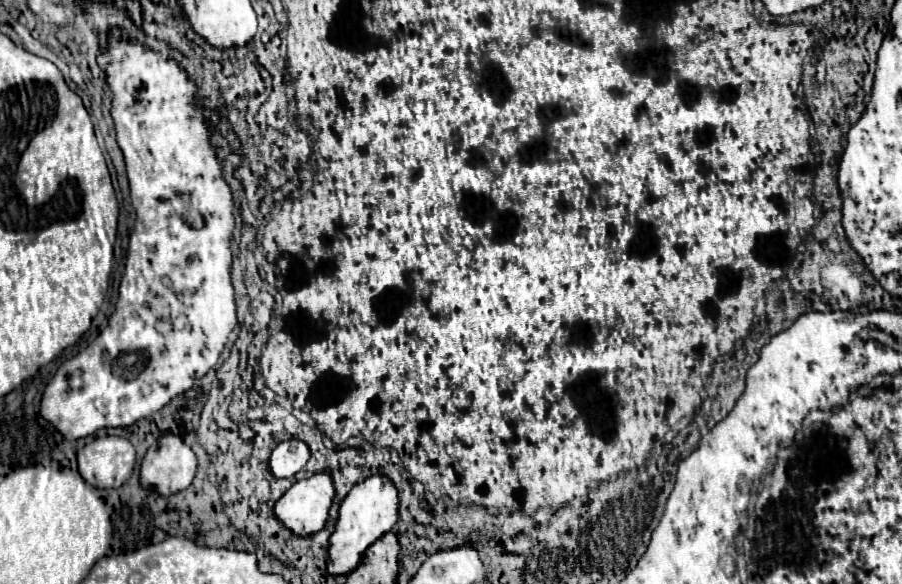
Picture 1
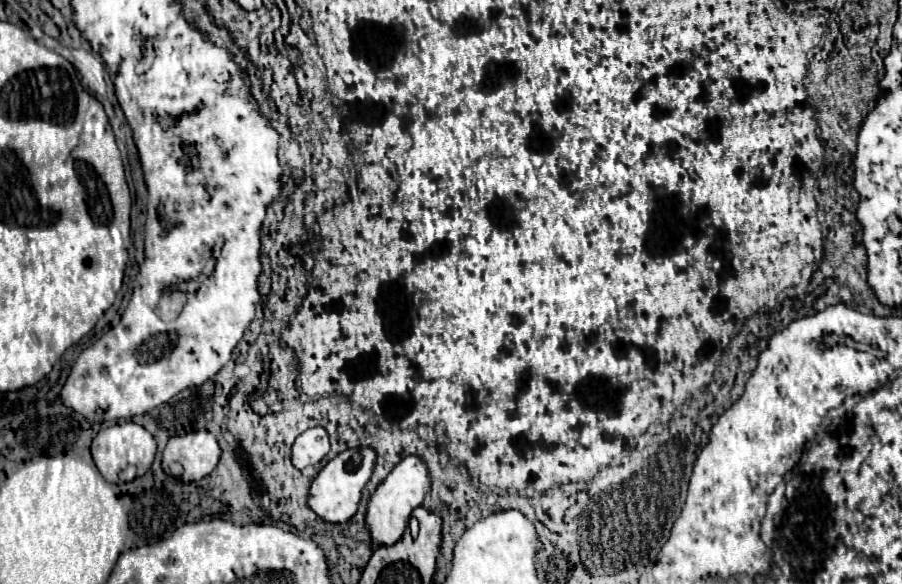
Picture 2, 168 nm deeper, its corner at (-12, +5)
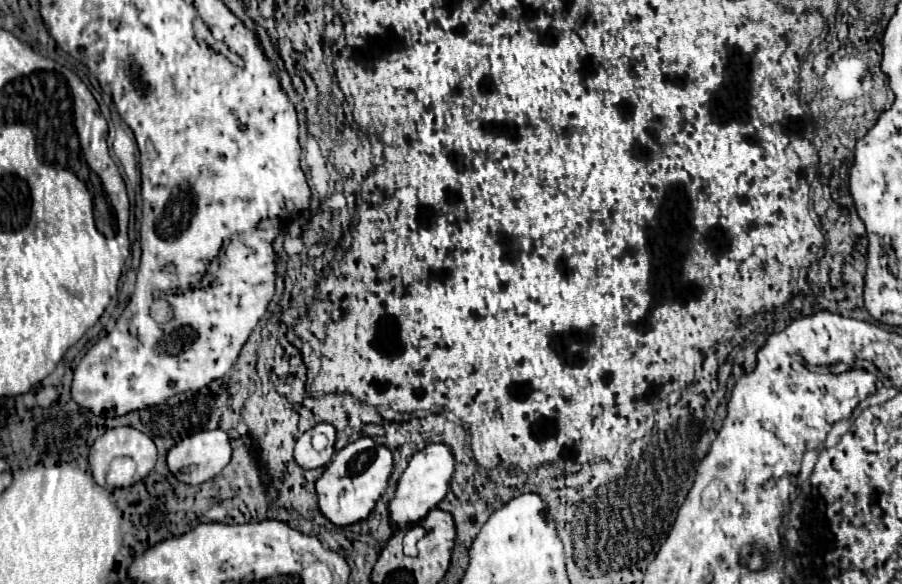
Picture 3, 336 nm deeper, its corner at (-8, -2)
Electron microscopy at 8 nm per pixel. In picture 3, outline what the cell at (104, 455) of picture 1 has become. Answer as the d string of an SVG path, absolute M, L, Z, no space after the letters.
M129 426L113 428L99 436L89 450L89 466L99 486L105 486L105 478L113 458L131 458L137 464L137 482L143 480L157 462L157 448L153 440Z

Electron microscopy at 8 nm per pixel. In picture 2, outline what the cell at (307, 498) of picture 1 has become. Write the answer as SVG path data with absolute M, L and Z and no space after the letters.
M355 447L355 449L345 449L339 453L335 459L331 459L313 479L311 491L309 491L309 505L311 509L325 521L331 523L345 523L349 521L359 507L361 501L361 491L367 485L367 481L373 475L377 453L373 447Z

